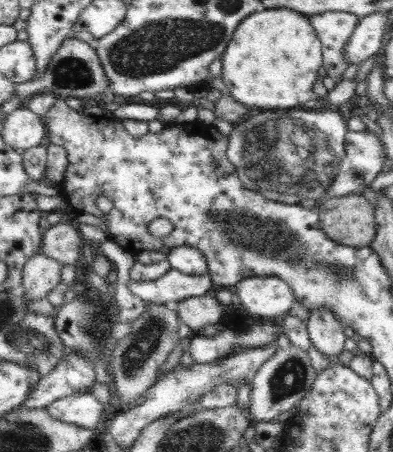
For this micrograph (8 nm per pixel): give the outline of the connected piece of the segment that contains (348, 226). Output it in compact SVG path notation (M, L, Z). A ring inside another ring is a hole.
M361 192L331 197L319 206L318 225L333 242L367 247L374 237L374 206Z

